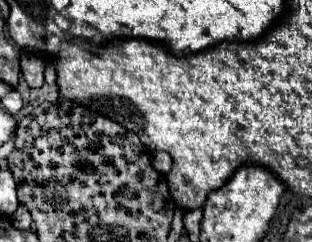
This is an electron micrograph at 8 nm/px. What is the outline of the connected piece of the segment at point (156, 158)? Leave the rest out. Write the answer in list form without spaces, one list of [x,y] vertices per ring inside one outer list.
[[[154,152],[152,156],[152,166],[162,174],[168,174],[170,172],[170,166],[172,166],[172,158],[170,154],[164,154],[164,152]]]

